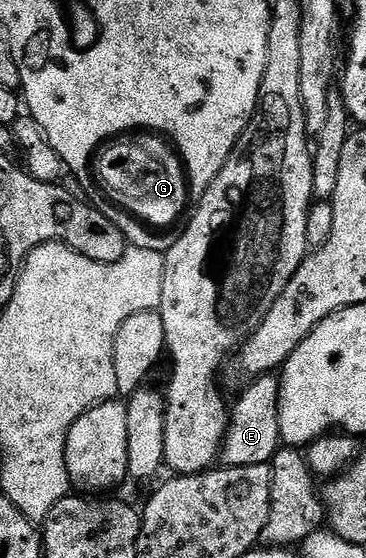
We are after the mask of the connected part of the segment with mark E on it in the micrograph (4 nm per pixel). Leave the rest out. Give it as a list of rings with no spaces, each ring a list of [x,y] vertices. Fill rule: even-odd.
[[[264,373],[246,382],[239,402],[232,404],[227,419],[227,433],[223,436],[221,461],[224,466],[265,465],[281,447],[279,435],[279,379],[275,373]]]

